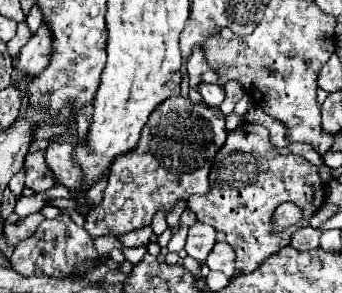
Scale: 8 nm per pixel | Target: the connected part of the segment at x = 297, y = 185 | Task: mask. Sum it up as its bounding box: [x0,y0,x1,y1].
[187,123,325,273]

